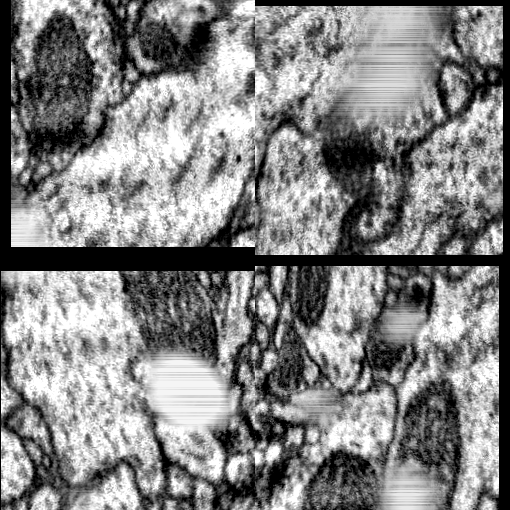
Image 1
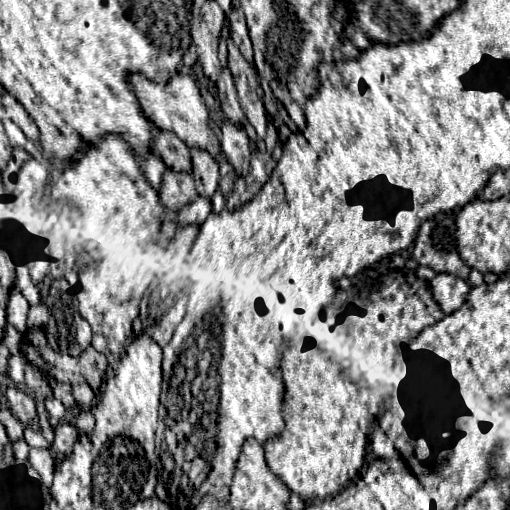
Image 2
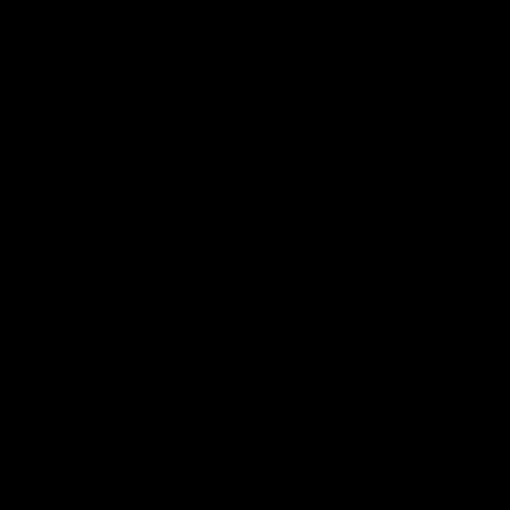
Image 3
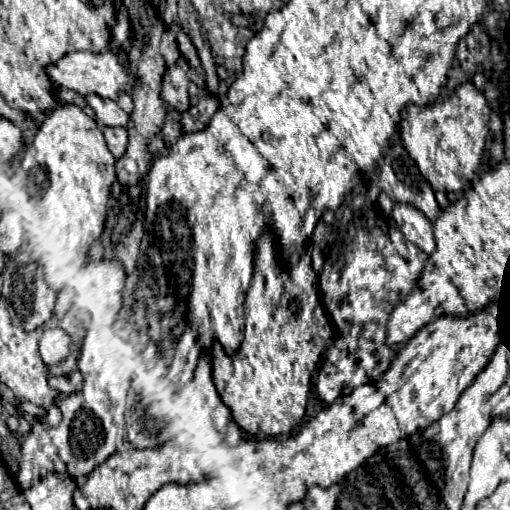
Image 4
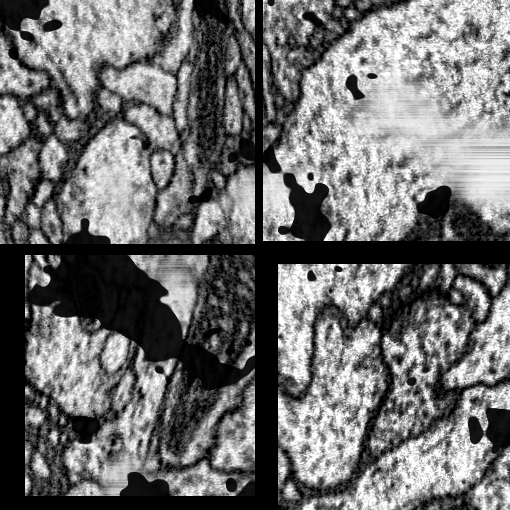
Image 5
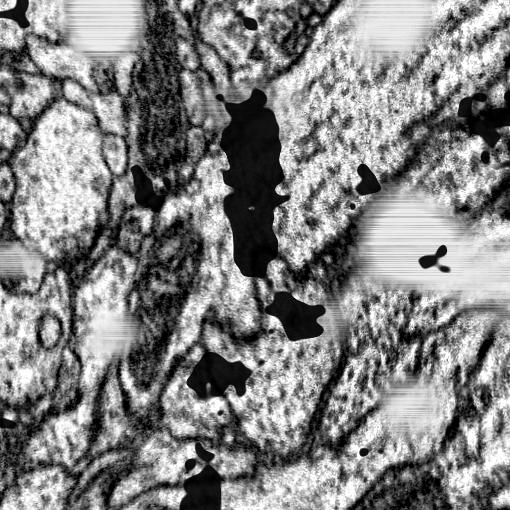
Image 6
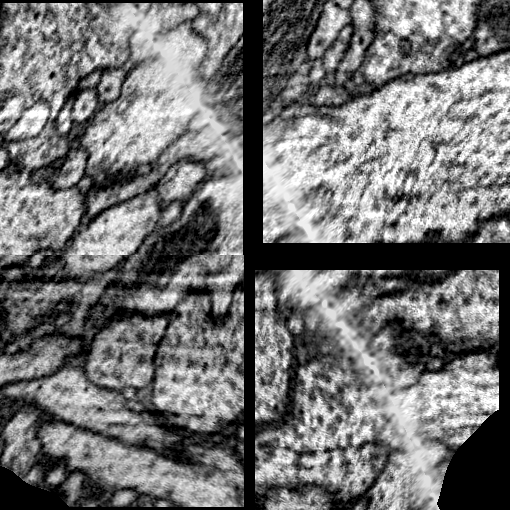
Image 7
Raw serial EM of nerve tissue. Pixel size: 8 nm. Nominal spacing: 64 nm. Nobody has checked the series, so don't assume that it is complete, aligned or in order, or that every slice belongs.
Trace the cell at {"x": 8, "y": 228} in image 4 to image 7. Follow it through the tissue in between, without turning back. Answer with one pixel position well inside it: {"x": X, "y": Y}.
{"x": 85, "y": 106}

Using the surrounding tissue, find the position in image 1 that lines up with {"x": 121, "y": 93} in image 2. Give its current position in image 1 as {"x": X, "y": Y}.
{"x": 138, "y": 421}

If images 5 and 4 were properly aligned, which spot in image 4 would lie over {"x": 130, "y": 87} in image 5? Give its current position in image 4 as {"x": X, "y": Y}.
{"x": 66, "y": 73}

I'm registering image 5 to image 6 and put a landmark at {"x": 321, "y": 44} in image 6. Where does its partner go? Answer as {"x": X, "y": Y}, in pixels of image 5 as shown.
{"x": 357, "y": 40}

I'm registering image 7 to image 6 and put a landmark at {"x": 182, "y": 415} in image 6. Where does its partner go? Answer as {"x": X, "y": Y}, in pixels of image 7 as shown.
{"x": 104, "y": 365}

